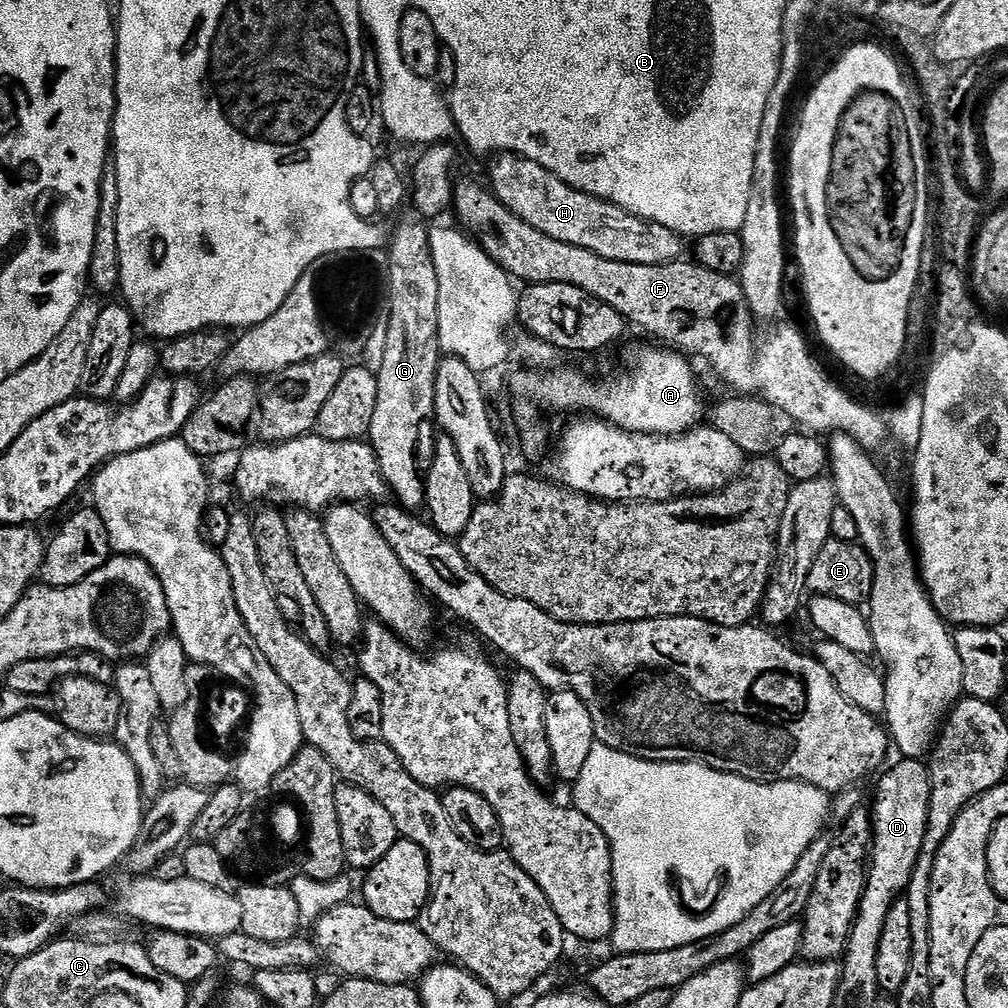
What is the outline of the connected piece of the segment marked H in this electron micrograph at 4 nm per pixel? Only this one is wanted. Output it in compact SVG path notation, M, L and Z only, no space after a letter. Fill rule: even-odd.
M506 152L493 160L496 161L488 172L492 179L492 195L500 199L502 206L518 214L522 222L534 226L534 230L542 230L542 234L550 234L550 238L558 242L570 242L570 246L582 246L582 250L602 254L602 258L610 258L614 262L670 264L683 257L680 255L684 252L686 240L674 230L632 216L609 200L600 200L597 196L571 188L562 177L525 156Z

